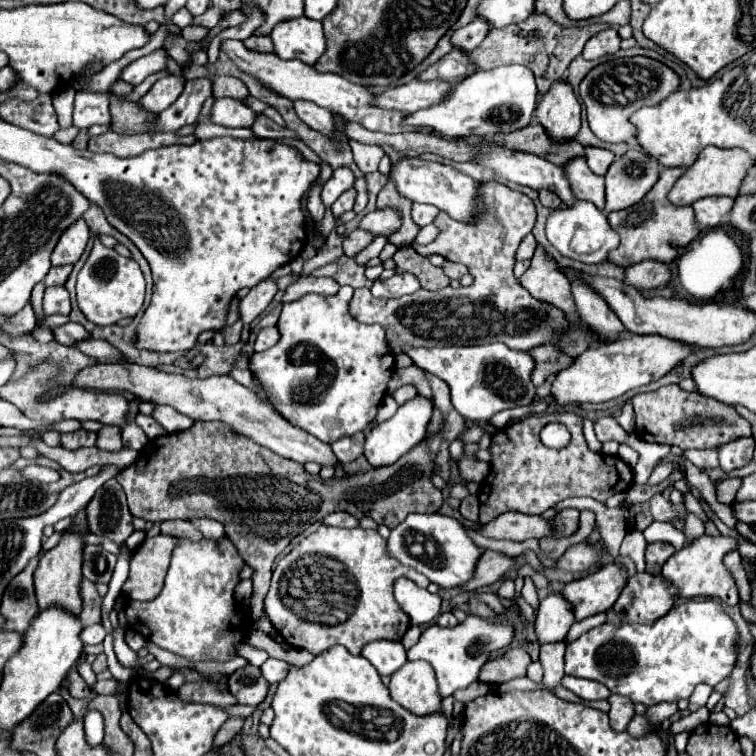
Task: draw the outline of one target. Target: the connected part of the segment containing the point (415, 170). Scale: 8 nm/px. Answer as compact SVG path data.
M405 156L399 162L391 164L389 170L391 180L395 182L395 188L401 196L409 198L411 202L425 202L425 204L433 204L439 210L447 212L451 218L455 220L463 220L463 222L473 222L477 208L475 208L475 198L477 198L477 182L465 174L461 174L459 170L455 170L453 166L447 164L439 164L439 162L429 162L423 158L411 158Z

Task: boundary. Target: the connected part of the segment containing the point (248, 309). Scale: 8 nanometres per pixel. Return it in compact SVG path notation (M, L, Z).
M265 278L257 286L253 286L249 290L249 294L245 298L241 298L241 302L239 302L241 322L245 326L249 326L267 308L267 304L273 300L275 292L277 292L277 286L275 286L273 278Z

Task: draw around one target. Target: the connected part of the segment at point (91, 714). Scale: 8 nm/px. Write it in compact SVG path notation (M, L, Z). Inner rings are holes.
M89 710L85 716L85 732L87 732L87 742L91 742L93 746L103 742L105 736L105 722L103 722L103 714L97 710Z

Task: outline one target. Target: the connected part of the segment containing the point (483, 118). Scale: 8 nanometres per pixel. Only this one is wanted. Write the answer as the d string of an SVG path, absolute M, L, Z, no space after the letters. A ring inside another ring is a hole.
M499 66L493 70L479 70L459 82L451 96L431 108L419 110L405 118L411 126L429 126L439 136L469 136L469 134L507 134L525 128L537 108L537 84L527 66Z

